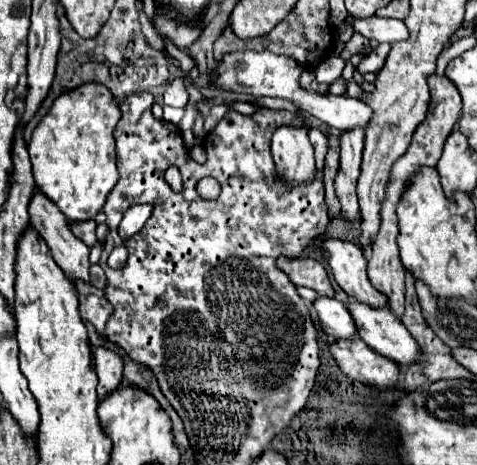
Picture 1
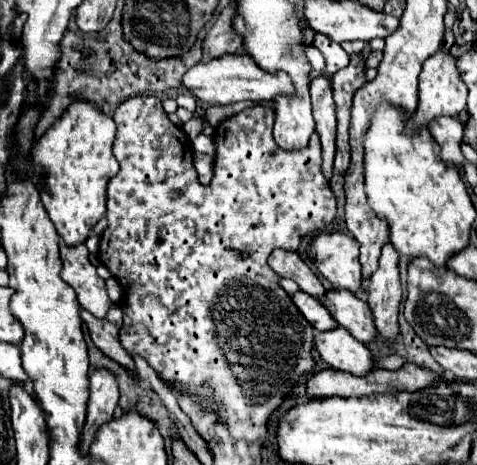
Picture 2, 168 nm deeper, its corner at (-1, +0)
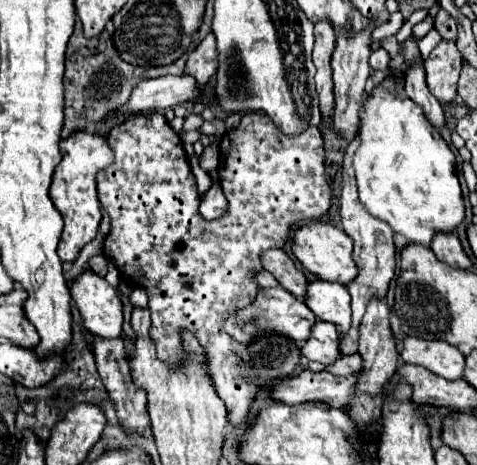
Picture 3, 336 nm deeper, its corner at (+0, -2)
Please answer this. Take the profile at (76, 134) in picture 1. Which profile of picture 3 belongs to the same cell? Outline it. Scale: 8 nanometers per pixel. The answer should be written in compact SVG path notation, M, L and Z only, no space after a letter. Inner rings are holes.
M74 132L68 140L60 142L62 160L54 170L50 184L50 198L64 218L64 232L58 244L58 256L62 262L74 262L90 240L94 240L100 226L100 200L96 194L96 174L112 164L114 154L106 138L86 132Z

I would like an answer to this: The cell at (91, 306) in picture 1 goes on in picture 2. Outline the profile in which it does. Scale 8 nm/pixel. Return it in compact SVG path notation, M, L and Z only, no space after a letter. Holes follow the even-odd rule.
M113 304L107 310L107 316L103 320L99 320L97 316L91 316L91 312L85 312L85 308L81 308L81 320L87 324L91 340L103 354L117 360L127 370L135 372L133 358L119 344L119 328L121 328L123 320L121 320L121 308L117 304Z

